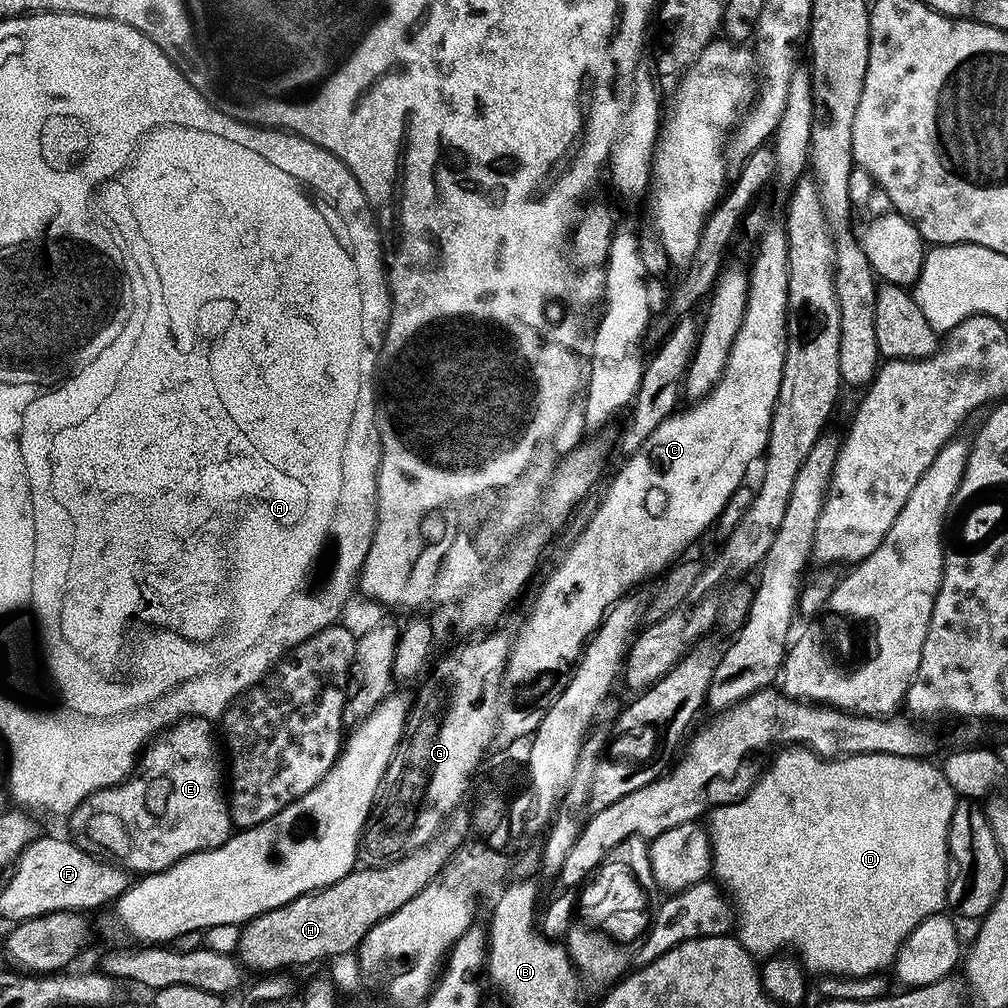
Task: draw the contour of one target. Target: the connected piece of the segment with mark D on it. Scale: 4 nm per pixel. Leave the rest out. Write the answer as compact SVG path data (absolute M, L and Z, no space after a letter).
M784 746L775 753L776 757L768 764L768 769L760 776L760 781L753 783L749 787L746 795L730 804L721 804L711 809L712 817L706 821L706 831L711 839L711 871L716 874L714 877L715 883L722 889L723 895L730 901L731 911L734 913L734 936L739 940L740 945L746 949L753 957L767 958L773 954L779 953L781 950L790 950L786 948L793 948L795 955L798 957L799 963L803 965L809 972L816 972L815 974L830 974L836 976L871 976L879 973L887 963L888 965L893 961L896 951L900 943L908 936L910 929L913 929L916 924L921 924L923 920L935 917L935 912L940 907L945 907L945 900L947 898L948 886L950 881L950 855L948 850L948 827L951 822L951 815L954 814L955 804L958 801L955 790L950 786L950 782L946 782L943 771L939 767L936 768L932 764L927 764L924 758L917 758L914 756L891 756L890 754L878 754L871 752L870 754L858 754L857 756L841 756L839 758L829 758L820 756L816 752L812 752L809 748L802 748L799 746Z

